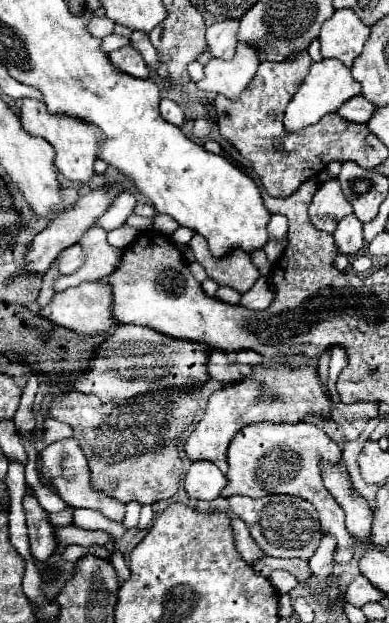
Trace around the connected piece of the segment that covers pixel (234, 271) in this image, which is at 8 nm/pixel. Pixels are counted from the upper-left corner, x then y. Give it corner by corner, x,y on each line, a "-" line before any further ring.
200,234
192,236
190,248
196,254
196,260
206,268
210,278
214,278
218,284
232,286
232,288
240,290
242,294
248,292
260,276
258,268
250,260
250,254
242,252
240,248
230,250
224,258
216,258
208,250
208,242
204,242
204,238
200,238

